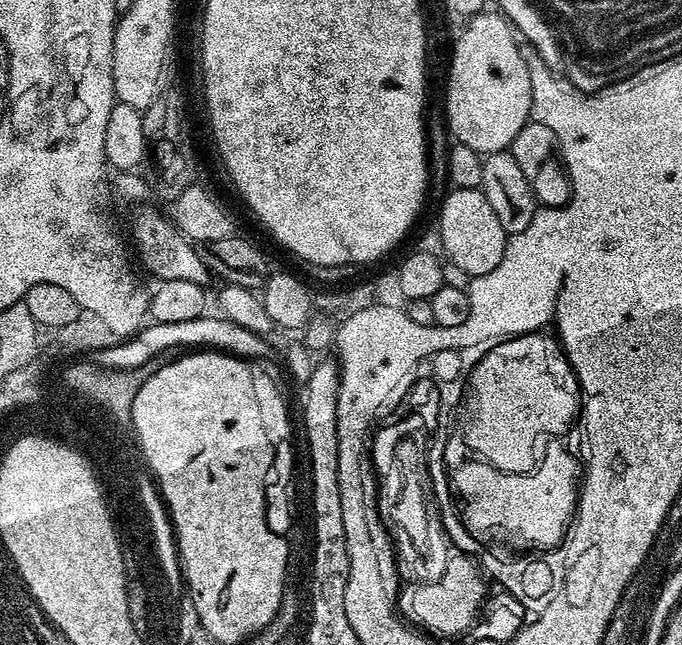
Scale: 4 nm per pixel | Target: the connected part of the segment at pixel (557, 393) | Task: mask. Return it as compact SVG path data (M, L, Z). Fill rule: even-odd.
M537 330L535 332L523 332L517 340L512 340L512 344L504 344L504 348L496 348L480 368L476 368L476 376L472 376L472 412L468 412L468 440L472 440L472 448L480 448L488 460L496 460L500 468L528 468L532 464L532 436L536 432L560 432L564 424L568 424L568 416L572 416L572 404L576 404L576 384L572 384L576 373L572 371L572 365L568 362L568 354L564 351L564 345L560 343L555 335L547 336L547 331Z

